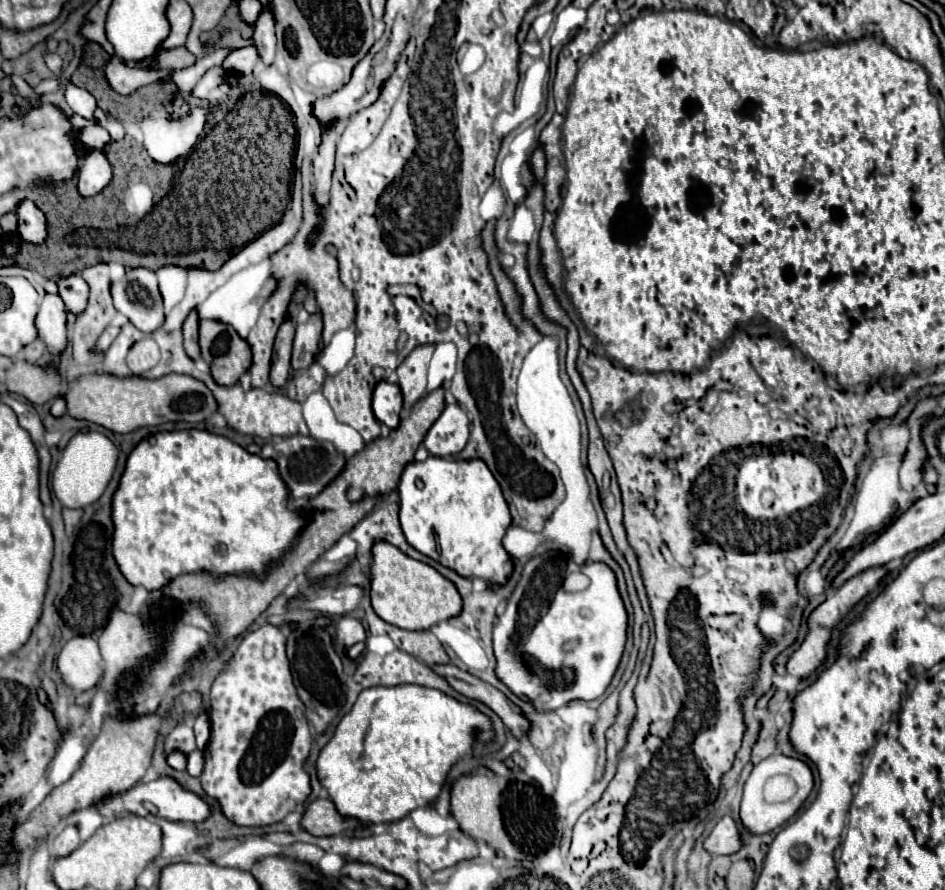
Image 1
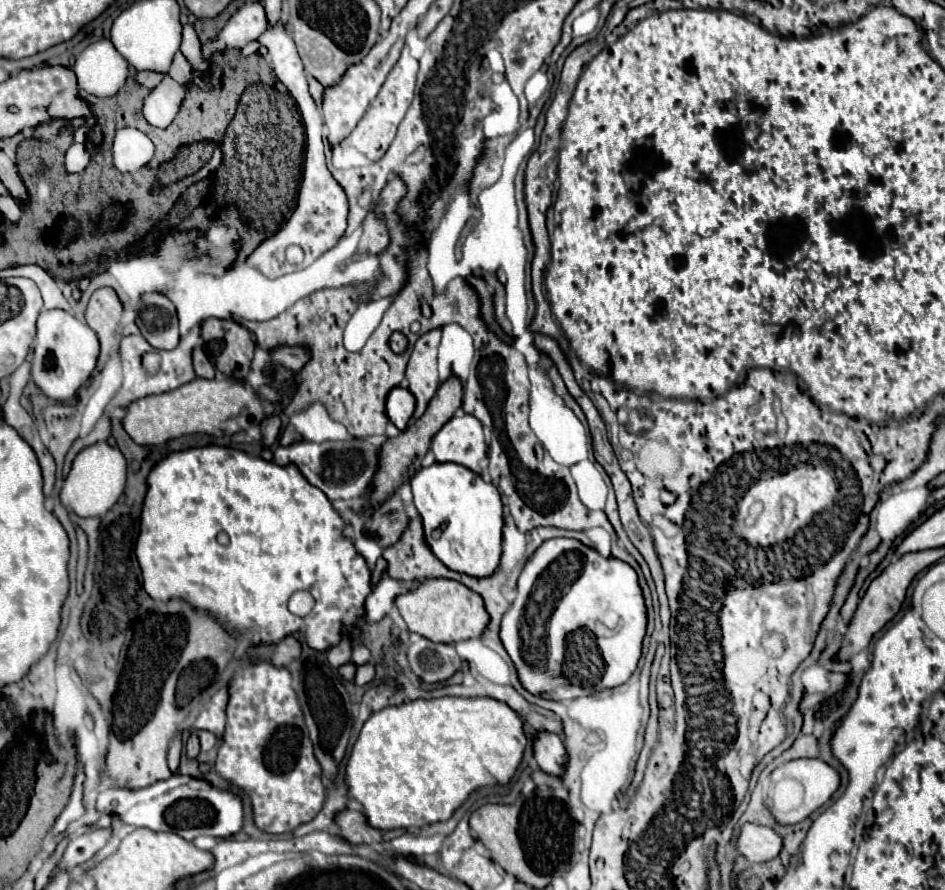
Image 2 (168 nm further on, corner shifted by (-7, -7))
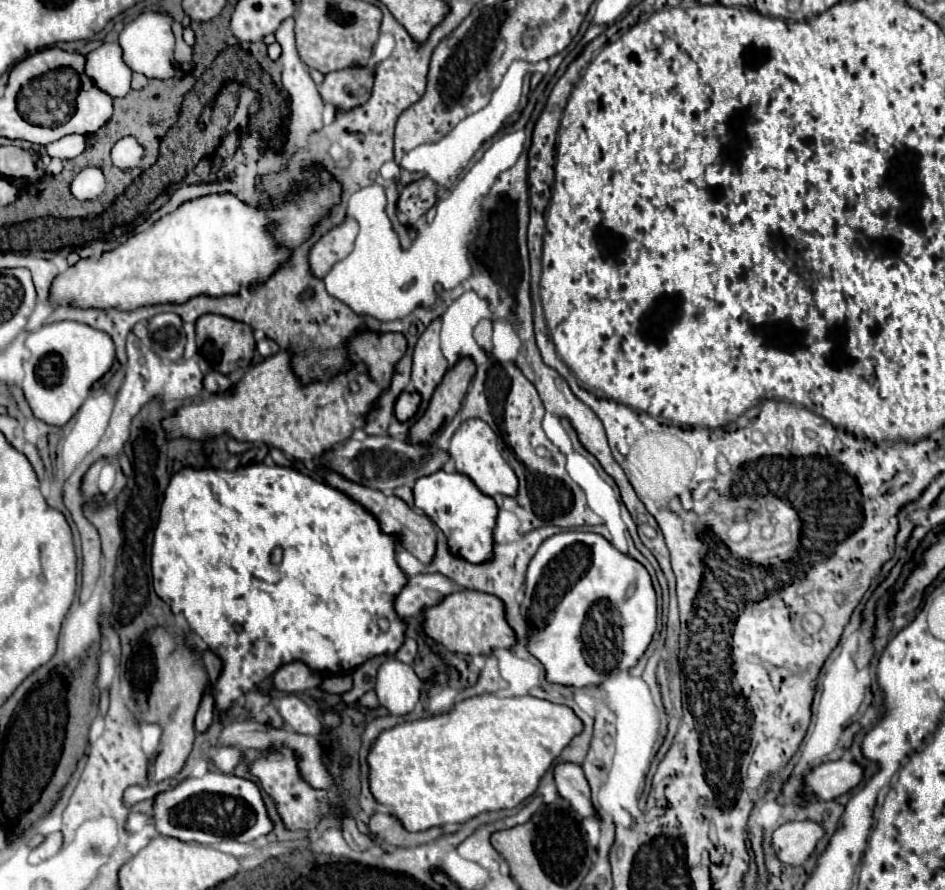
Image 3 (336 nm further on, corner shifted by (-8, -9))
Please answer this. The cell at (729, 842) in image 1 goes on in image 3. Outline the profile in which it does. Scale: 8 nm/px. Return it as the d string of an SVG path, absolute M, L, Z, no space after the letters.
M793 821L773 833L773 845L783 863L801 865L813 855L823 835L823 825L817 821Z

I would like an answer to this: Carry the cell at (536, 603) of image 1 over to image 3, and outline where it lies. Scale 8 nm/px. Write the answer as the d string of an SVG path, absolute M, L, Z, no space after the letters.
M563 531L545 539L529 563L525 585L521 613L531 623L529 651L545 665L551 683L599 685L611 673L631 669L651 643L657 625L657 597L651 575L639 561L615 549L599 533Z

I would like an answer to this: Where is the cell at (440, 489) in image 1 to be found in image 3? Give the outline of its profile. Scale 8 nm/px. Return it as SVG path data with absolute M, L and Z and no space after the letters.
M437 471L421 477L415 487L415 507L419 507L431 521L447 535L453 553L461 555L469 563L483 563L493 557L493 527L497 517L497 505L493 497L481 493L477 485L463 473Z

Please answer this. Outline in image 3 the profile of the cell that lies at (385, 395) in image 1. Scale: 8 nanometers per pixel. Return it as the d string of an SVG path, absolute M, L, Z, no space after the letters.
M401 393L401 397L395 403L395 415L399 421L409 421L417 409L419 409L421 397L417 393Z

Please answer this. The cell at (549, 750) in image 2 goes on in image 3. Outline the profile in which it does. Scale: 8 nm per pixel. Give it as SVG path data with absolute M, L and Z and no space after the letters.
M559 763L555 767L555 783L559 789L559 795L567 805L579 813L585 819L595 819L599 821L597 811L593 809L591 803L591 789L589 783L583 775L583 769L575 763Z

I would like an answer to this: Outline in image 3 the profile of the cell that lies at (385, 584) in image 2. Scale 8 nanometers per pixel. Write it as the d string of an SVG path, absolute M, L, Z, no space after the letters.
M425 573L425 575L409 577L409 583L403 587L403 591L399 593L399 597L395 601L395 609L401 617L419 617L427 607L437 605L439 601L443 601L453 591L455 591L453 581L449 581L449 577L445 577L441 573Z

